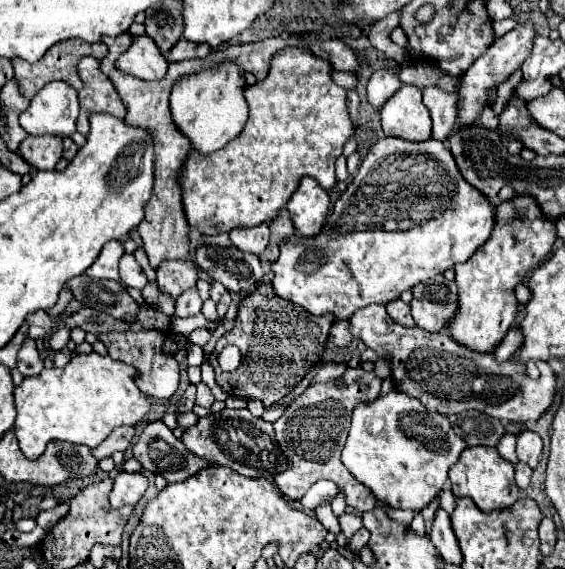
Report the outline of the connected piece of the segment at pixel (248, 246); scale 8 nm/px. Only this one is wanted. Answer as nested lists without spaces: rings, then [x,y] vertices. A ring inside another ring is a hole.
[[[262,223],[252,229],[234,229],[230,231],[230,241],[242,251],[260,255],[268,245],[268,225]]]

